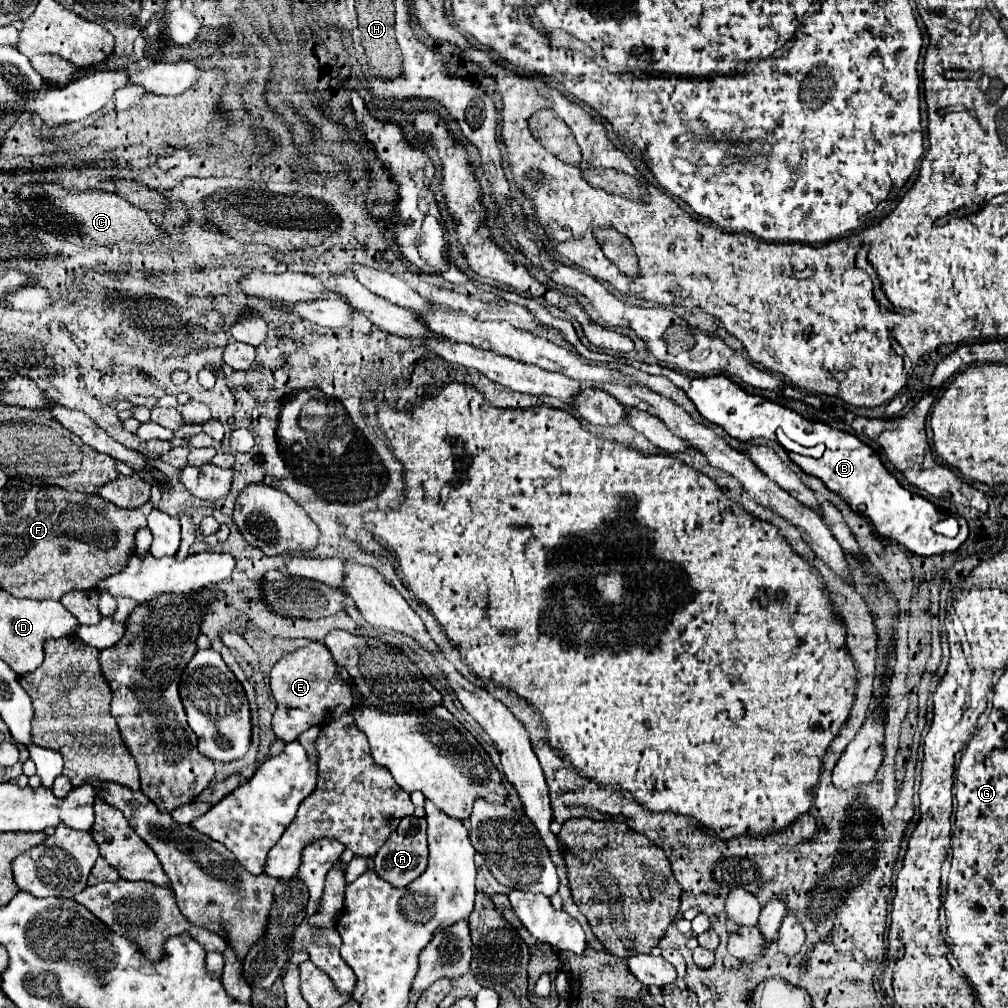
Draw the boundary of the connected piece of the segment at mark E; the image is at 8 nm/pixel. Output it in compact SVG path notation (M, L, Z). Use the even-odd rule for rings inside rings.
M309 642L293 654L283 656L271 668L271 692L277 700L277 710L273 714L273 732L286 743L299 738L311 726L347 714L353 706L353 686L339 676L339 668L333 662L329 648L321 642Z

